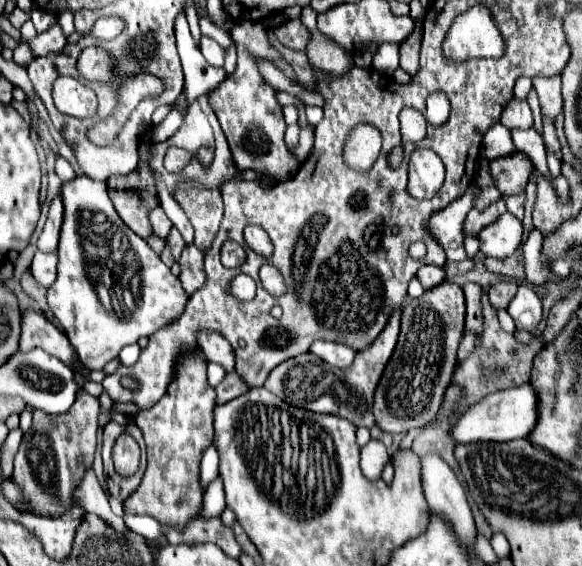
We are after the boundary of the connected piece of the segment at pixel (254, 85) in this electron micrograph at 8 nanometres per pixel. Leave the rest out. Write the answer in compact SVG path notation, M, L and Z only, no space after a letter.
M238 21L232 25L232 39L236 43L238 49L238 65L236 71L232 75L226 77L226 81L222 81L214 91L208 93L208 101L210 107L214 109L222 131L228 139L234 163L240 171L244 169L252 169L252 171L260 171L260 173L272 173L272 177L276 181L284 181L288 177L292 177L298 167L300 161L288 151L286 143L284 143L284 117L282 117L282 107L276 101L276 89L270 87L256 63L254 57L264 57L270 59L272 63L276 63L290 79L294 79L292 69L280 59L280 55L270 47L266 35L264 35L264 27L260 23L254 21Z

